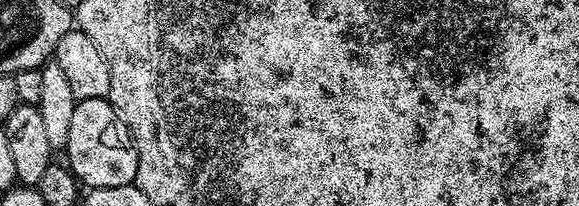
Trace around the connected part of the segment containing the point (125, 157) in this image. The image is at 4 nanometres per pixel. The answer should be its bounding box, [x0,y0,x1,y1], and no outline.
[65,97,137,190]

